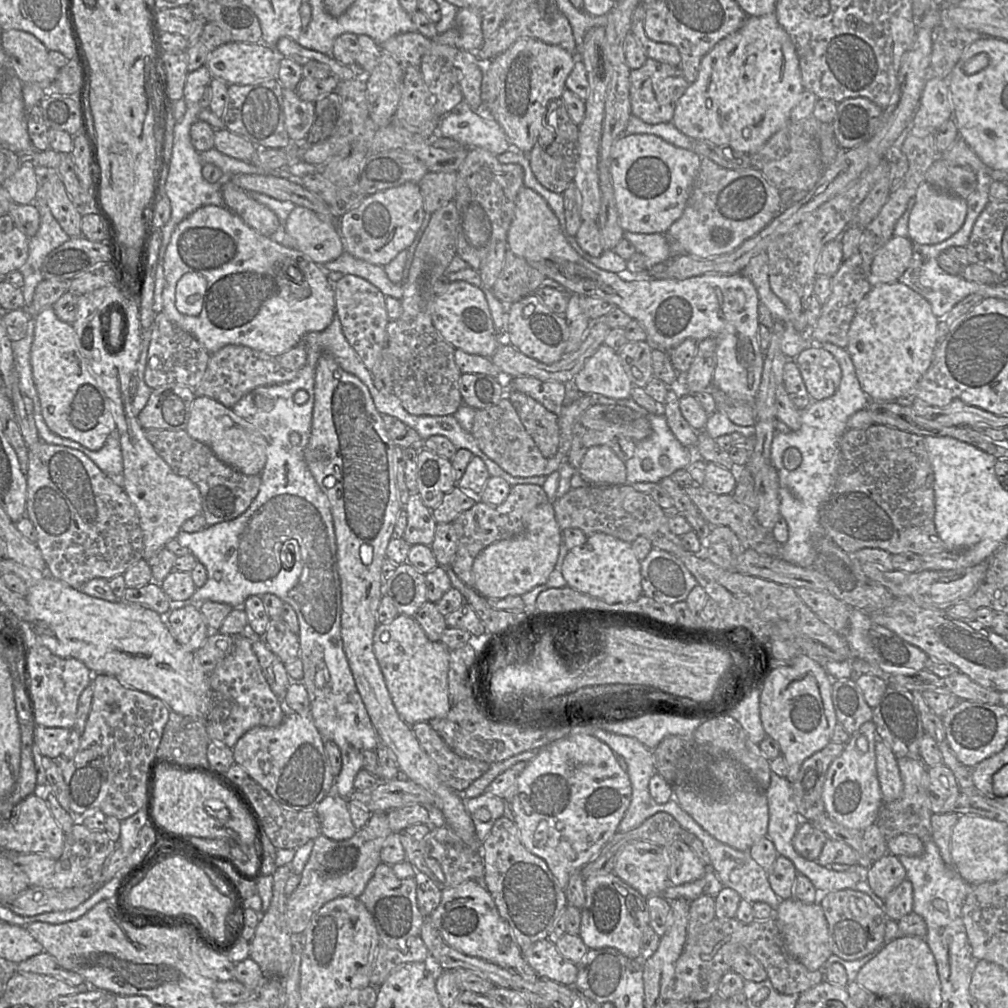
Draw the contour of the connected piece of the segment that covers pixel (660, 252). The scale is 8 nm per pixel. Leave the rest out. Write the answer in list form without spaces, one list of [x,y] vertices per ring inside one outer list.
[[[625,231],[623,238],[629,240],[636,250],[644,256],[647,268],[670,259],[670,246],[665,234]]]

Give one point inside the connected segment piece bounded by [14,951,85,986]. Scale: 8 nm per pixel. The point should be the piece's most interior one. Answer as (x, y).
(45, 964)

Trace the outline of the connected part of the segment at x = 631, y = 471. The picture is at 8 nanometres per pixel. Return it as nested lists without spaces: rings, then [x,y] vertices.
[[[591,394],[591,396],[593,397],[593,404],[626,406],[645,416],[650,422],[651,434],[636,444],[633,456],[625,462],[626,484],[632,485],[639,482],[659,483],[663,478],[669,477],[677,470],[685,468],[695,459],[694,452],[681,444],[672,433],[664,415],[648,412],[631,398],[615,399],[599,394]]]

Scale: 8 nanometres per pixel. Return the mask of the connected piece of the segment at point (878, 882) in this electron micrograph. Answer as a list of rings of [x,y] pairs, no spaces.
[[[887,854],[875,861],[866,871],[869,886],[883,900],[904,880],[906,870],[899,857]]]

